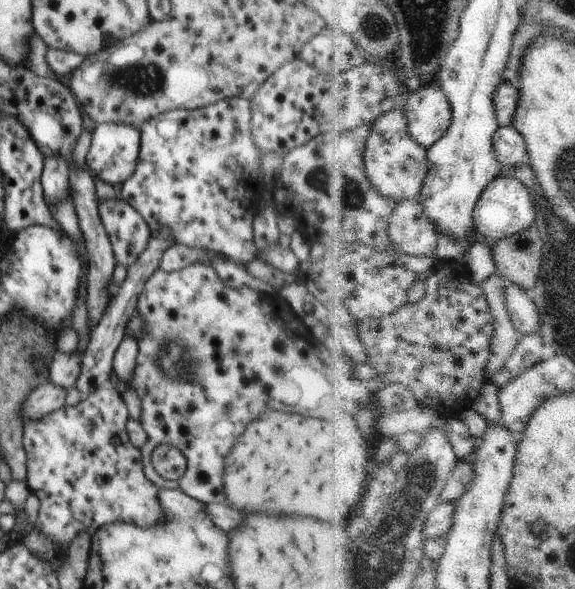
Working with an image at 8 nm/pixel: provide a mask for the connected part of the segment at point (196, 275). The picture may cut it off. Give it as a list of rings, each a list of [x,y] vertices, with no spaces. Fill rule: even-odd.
[[[205,263],[190,264],[180,271],[170,273],[158,269],[145,282],[136,309],[145,327],[143,335],[136,338],[139,351],[137,366],[134,379],[129,385],[138,392],[143,409],[140,423],[147,433],[146,445],[140,449],[143,470],[145,476],[157,485],[158,489],[182,490],[186,495],[204,504],[226,501],[222,489],[225,459],[236,444],[238,435],[246,429],[246,425],[262,417],[266,411],[282,409],[290,413],[308,415],[310,418],[332,420],[343,415],[354,416],[366,406],[374,407],[374,395],[377,394],[377,389],[363,376],[363,366],[349,359],[335,346],[328,348],[320,346],[311,331],[306,331],[307,327],[302,319],[284,303],[278,293],[267,294],[247,287],[237,290],[228,288],[223,284],[214,267]],[[177,343],[186,347],[190,357],[194,357],[194,361],[190,361],[188,381],[176,379],[178,372],[173,364],[182,357],[182,348]],[[168,345],[169,356],[164,352],[164,349],[168,349]],[[224,379],[234,379],[234,381],[230,381],[230,385],[220,385],[224,383]],[[161,443],[177,447],[187,459],[185,476],[178,481],[162,478],[152,466],[152,451]]]

